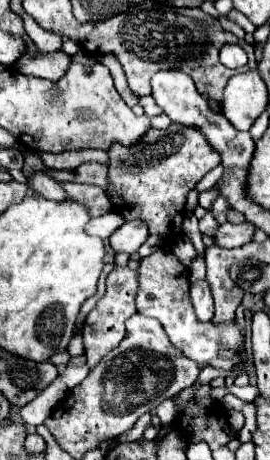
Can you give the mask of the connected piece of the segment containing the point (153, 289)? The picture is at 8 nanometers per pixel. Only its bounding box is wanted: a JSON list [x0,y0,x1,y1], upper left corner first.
[137,250,243,368]

